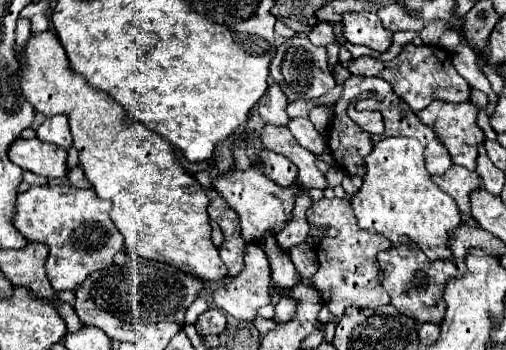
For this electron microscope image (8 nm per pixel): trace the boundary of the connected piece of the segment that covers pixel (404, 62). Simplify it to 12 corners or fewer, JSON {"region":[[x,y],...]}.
{"region":[[407,44],[391,62],[361,56],[353,74],[380,76],[413,112],[467,102],[471,86],[441,46]]}

